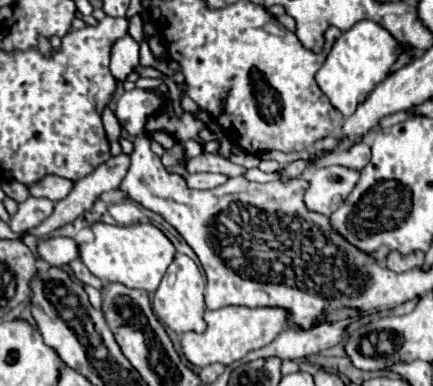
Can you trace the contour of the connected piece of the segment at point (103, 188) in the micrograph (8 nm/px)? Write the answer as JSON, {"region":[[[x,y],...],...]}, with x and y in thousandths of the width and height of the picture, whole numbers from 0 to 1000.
{"region":[[[291,399],[263,404],[240,425],[231,425],[217,446],[208,446],[208,456],[194,456],[189,466],[180,466],[166,497],[148,518],[134,518],[125,528],[120,560],[111,560],[92,585],[83,585],[60,606],[79,606],[79,611],[115,606],[139,585],[171,575],[180,560],[189,560],[199,544],[217,534],[217,518],[226,518],[231,503],[277,482],[277,472],[296,446],[291,440],[296,425],[300,425],[300,409]]]}

